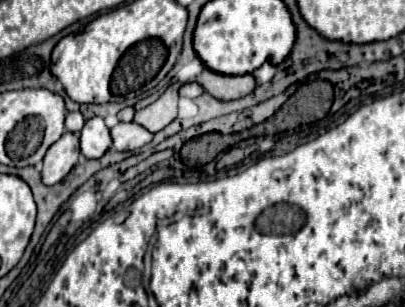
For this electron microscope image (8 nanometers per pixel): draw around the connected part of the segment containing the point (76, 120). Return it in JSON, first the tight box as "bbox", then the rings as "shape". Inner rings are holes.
{"bbox":[65,112,85,134],"shape":[[[69,112],[69,114],[65,116],[65,130],[67,130],[67,132],[79,134],[81,128],[83,128],[83,124],[85,124],[85,120],[83,120],[81,112]]]}

